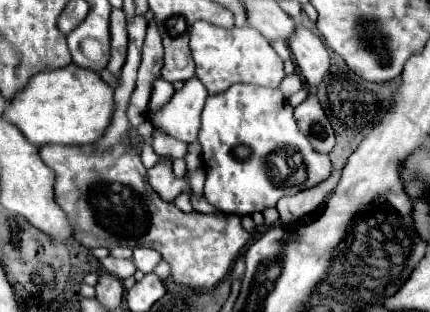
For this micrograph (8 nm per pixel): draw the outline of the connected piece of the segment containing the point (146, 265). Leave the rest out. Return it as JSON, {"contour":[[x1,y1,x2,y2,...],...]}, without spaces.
{"contour":[[135,248,133,250,133,262,137,266,137,270,141,272,153,272,153,268,161,262,161,254,153,248]]}

